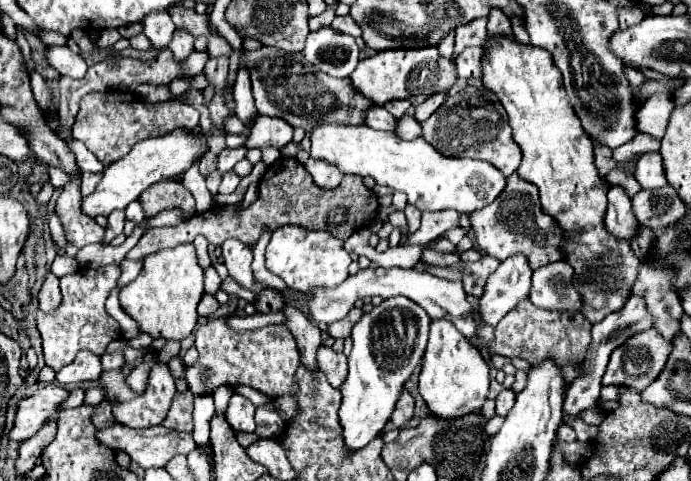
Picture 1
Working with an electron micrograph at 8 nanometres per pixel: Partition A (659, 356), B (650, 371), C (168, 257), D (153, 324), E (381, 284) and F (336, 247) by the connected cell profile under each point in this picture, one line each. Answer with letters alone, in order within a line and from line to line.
A B
C D
E
F

